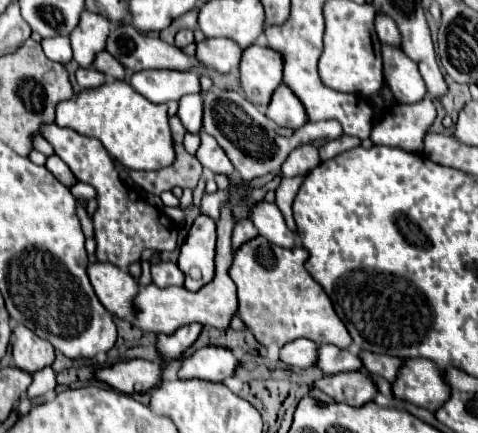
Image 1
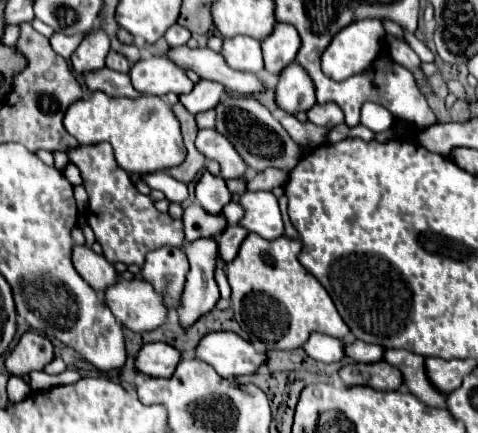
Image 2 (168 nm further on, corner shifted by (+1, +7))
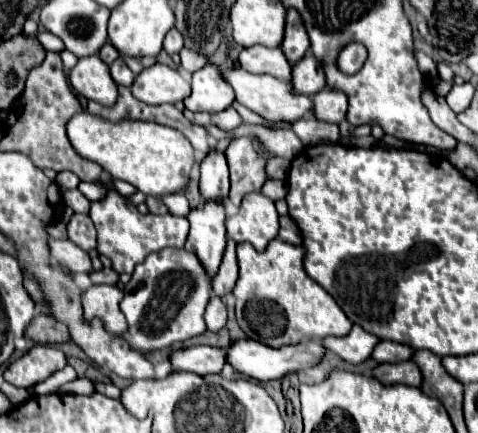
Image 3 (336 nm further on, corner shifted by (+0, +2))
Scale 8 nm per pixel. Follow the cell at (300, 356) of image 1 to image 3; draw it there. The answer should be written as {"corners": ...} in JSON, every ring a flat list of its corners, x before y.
{"corners":[[354,325,346,337,326,337,322,343,326,343,326,349,340,355,344,361,362,363,372,355,378,341,378,337,364,331,360,325]]}

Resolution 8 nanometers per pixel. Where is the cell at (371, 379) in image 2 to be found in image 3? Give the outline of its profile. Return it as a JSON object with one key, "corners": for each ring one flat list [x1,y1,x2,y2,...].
{"corners":[[412,359,400,363,382,363,372,371,372,375,382,383,404,383,412,387,422,385,422,371]]}

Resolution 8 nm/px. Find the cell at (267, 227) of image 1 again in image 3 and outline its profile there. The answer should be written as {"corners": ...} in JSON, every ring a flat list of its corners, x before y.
{"corners":[[248,193,236,215,226,219,226,233,236,243,250,243,264,251,268,241,278,235,278,213,274,201,258,193]]}

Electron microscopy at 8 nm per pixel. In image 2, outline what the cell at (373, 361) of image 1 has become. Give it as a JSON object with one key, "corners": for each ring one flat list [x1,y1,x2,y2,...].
{"corners":[[385,350,383,360,395,368,399,368,405,388,417,396,423,404,445,408,445,396,433,392,429,380,425,380,425,358,405,350]]}

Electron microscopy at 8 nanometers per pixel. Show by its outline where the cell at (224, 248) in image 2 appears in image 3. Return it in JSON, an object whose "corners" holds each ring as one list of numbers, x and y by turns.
{"corners":[[228,241,222,265,220,265,218,273,214,275,212,285,214,285,214,293,218,297,224,297,224,295,232,293,232,289,234,289,234,283,238,277,238,263,236,263,236,251,234,249,236,249,236,243]]}

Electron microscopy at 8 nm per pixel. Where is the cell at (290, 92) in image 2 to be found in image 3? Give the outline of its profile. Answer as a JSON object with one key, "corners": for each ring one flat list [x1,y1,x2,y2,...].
{"corners":[[310,51,294,65,292,85,294,89,298,89,298,93,310,93,310,95,326,87,326,75,322,63]]}

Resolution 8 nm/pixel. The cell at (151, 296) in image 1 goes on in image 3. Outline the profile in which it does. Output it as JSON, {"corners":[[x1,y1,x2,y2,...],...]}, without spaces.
{"corners":[[90,285,82,293,82,317,84,321,100,319,108,333,122,335,126,331,126,319,120,311,122,291,116,285]]}

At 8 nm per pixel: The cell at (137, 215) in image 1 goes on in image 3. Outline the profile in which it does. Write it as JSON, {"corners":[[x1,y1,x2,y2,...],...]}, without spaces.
{"corners":[[108,191,106,199,92,203,90,219,98,231,98,253,112,261,112,269,116,273,132,273,134,267,146,259,146,255,164,247,184,247,188,233,188,219,176,215,142,215,126,197,120,197,116,191]]}

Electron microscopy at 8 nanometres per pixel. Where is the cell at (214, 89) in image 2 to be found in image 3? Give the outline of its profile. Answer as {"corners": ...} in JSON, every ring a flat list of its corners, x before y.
{"corners":[[206,63,192,77,192,93,184,99,186,109,190,111,224,111,234,101,232,85,222,77,220,67]]}

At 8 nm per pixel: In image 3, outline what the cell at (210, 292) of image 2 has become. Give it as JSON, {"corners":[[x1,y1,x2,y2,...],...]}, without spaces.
{"corners":[[204,201,200,207,190,211,188,221,190,233,184,247,186,251,196,253,202,265,210,269,210,275,214,275,218,271,226,247,224,201]]}

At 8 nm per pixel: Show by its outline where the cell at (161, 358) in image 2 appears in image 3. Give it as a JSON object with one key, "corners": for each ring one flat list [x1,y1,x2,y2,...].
{"corners":[[198,345,174,351,170,361,174,371,192,371,198,375,208,375,208,373,220,373,222,367,226,365,226,357,228,357,226,349]]}

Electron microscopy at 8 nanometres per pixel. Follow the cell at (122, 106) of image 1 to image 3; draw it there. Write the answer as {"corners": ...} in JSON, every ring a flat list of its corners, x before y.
{"corners":[[82,111,66,125,68,139,78,155,98,163,110,177,134,185,144,195,162,197,182,191,190,181,190,171,196,165,194,149,182,133,166,129,164,125,146,125,144,121,124,121,124,125,110,125,100,117]]}

